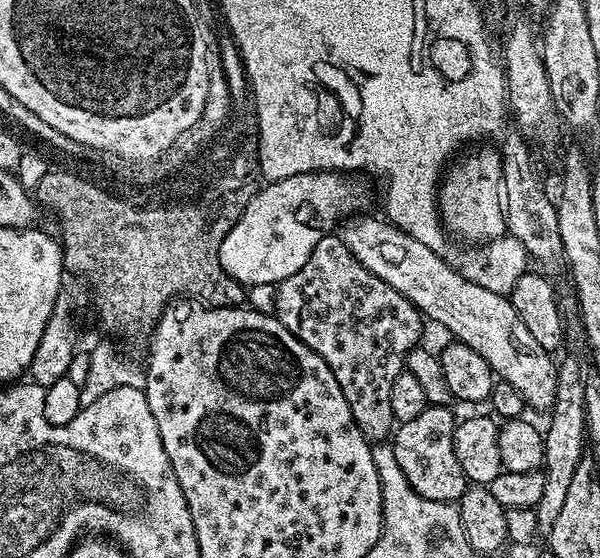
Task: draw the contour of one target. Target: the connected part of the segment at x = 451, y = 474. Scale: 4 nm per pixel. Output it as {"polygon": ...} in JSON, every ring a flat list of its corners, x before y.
{"polygon":[[428,405,415,420,398,424,393,435,395,456,397,465,401,465,401,473,405,473,415,492,429,501,455,503,469,486,469,480,457,462,457,453,453,453,457,415,451,410,450,406]]}

